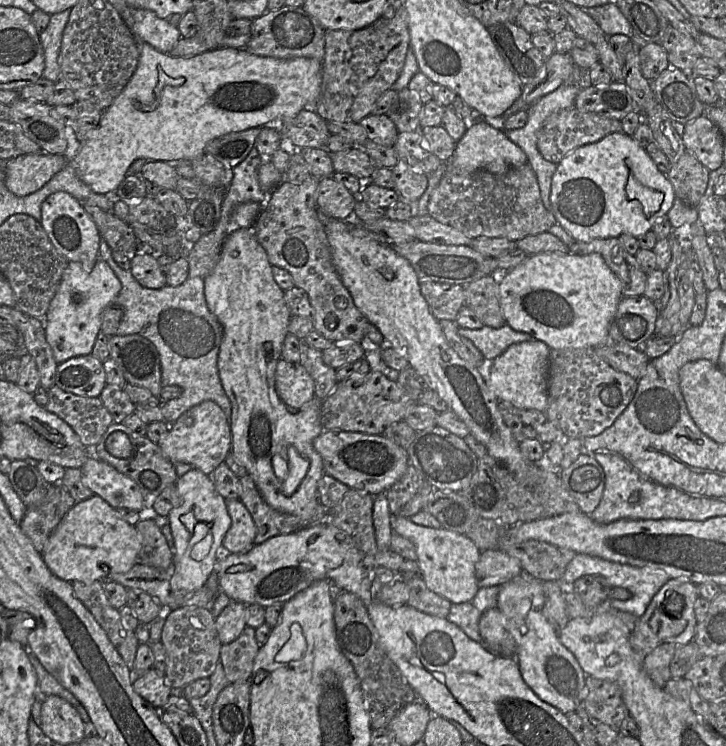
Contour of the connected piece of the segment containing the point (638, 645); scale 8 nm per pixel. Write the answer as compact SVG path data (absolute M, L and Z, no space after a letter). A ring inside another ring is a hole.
M669 579L652 598L643 616L638 619L637 626L630 635L630 644L637 655L641 657L643 668L653 682L663 688L670 679L684 678L691 667L701 659L697 645L693 642L697 619L695 603L699 597L697 585L689 579ZM659 591L668 591L660 607L652 604ZM672 594L683 598L680 613L675 616L665 611L665 602Z

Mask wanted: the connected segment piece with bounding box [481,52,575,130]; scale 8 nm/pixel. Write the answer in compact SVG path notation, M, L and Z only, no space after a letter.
M555 52L545 60L537 78L523 86L521 96L501 117L481 119L497 129L504 130L505 119L521 110L527 111L541 97L561 87L570 78L574 66L570 53Z

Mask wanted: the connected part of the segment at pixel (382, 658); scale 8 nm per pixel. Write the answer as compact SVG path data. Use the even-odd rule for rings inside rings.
M341 592L334 599L334 624L337 645L353 665L359 679L372 729L387 728L402 708L418 699L416 692L386 654L368 615L367 606L358 596L350 592Z

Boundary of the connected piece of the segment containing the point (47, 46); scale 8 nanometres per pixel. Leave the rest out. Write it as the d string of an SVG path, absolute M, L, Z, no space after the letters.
M69 9L51 15L48 26L39 33L45 59L42 77L53 83L60 80L59 55L63 31L68 22L69 15Z

